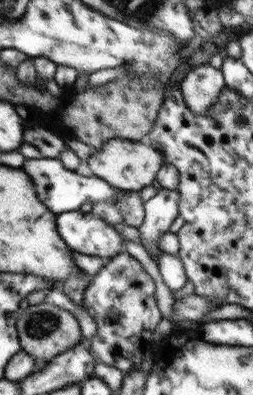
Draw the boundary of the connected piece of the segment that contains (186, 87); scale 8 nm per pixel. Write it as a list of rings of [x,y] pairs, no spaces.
[[[202,64],[188,72],[179,83],[183,100],[192,114],[209,116],[209,107],[217,100],[225,87],[221,71]]]

